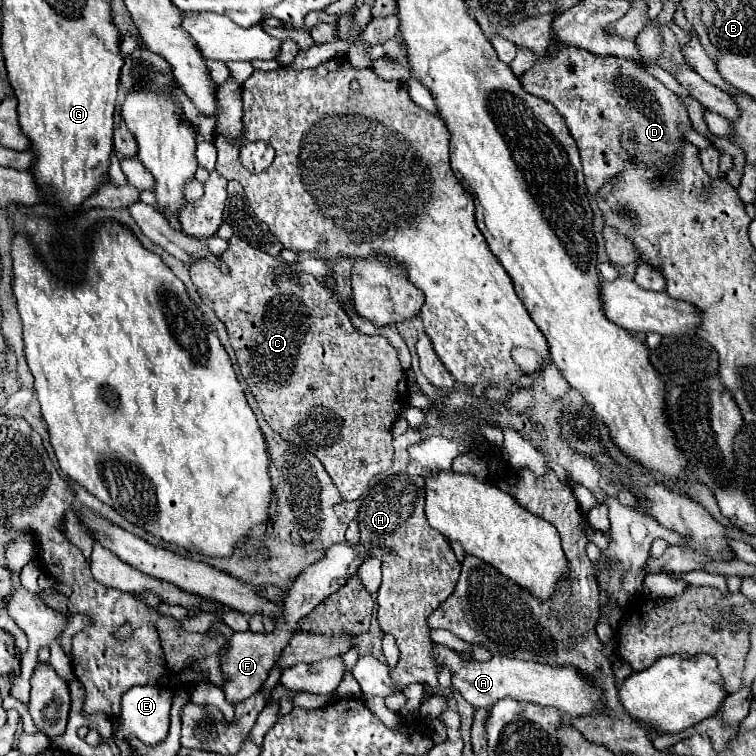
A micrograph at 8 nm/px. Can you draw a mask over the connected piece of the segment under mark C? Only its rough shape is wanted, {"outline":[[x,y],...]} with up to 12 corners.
{"outline":[[236,236],[194,262],[278,434],[346,500],[392,466],[398,350]]}

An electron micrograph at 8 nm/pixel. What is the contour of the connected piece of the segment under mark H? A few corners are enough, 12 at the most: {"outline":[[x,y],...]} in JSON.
{"outline":[[422,474],[382,478],[362,498],[360,538],[384,542],[380,628],[400,648],[398,688],[436,694],[428,616],[460,564],[428,524]]}

